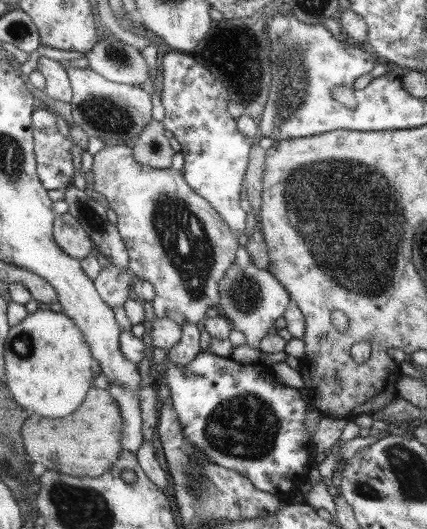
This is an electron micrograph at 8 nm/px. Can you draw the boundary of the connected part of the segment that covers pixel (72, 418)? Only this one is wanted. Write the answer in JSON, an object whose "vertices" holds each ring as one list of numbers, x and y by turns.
{"vertices":[[91,386,86,400,74,410,74,414,48,420,29,414,21,426,21,437,25,453,30,462,42,462,48,470,56,470,68,476,90,476,104,474,121,453,121,414,107,389]]}

